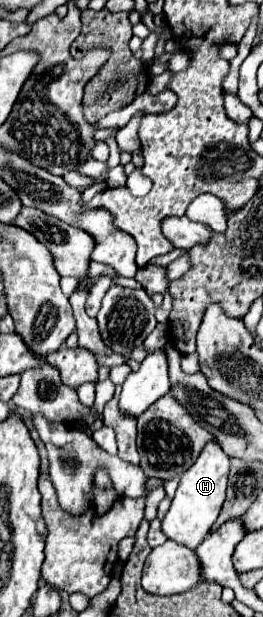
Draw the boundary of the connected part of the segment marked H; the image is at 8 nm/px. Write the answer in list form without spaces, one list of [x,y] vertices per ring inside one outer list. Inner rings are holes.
[[[208,441],[208,445],[204,445],[202,453],[198,455],[196,463],[188,471],[184,471],[184,475],[180,477],[172,505],[166,517],[162,519],[162,531],[166,533],[168,539],[174,539],[192,549],[196,549],[204,541],[204,537],[210,533],[210,527],[214,525],[222,509],[222,503],[226,499],[228,473],[230,473],[228,455],[220,449],[216,441]]]

